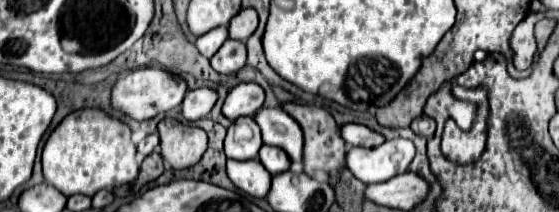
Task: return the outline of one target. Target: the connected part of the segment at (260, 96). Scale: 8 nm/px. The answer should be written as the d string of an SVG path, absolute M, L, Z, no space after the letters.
M255 82L249 84L237 84L229 90L225 102L223 102L223 114L229 120L237 120L241 116L253 116L265 100L265 92Z

